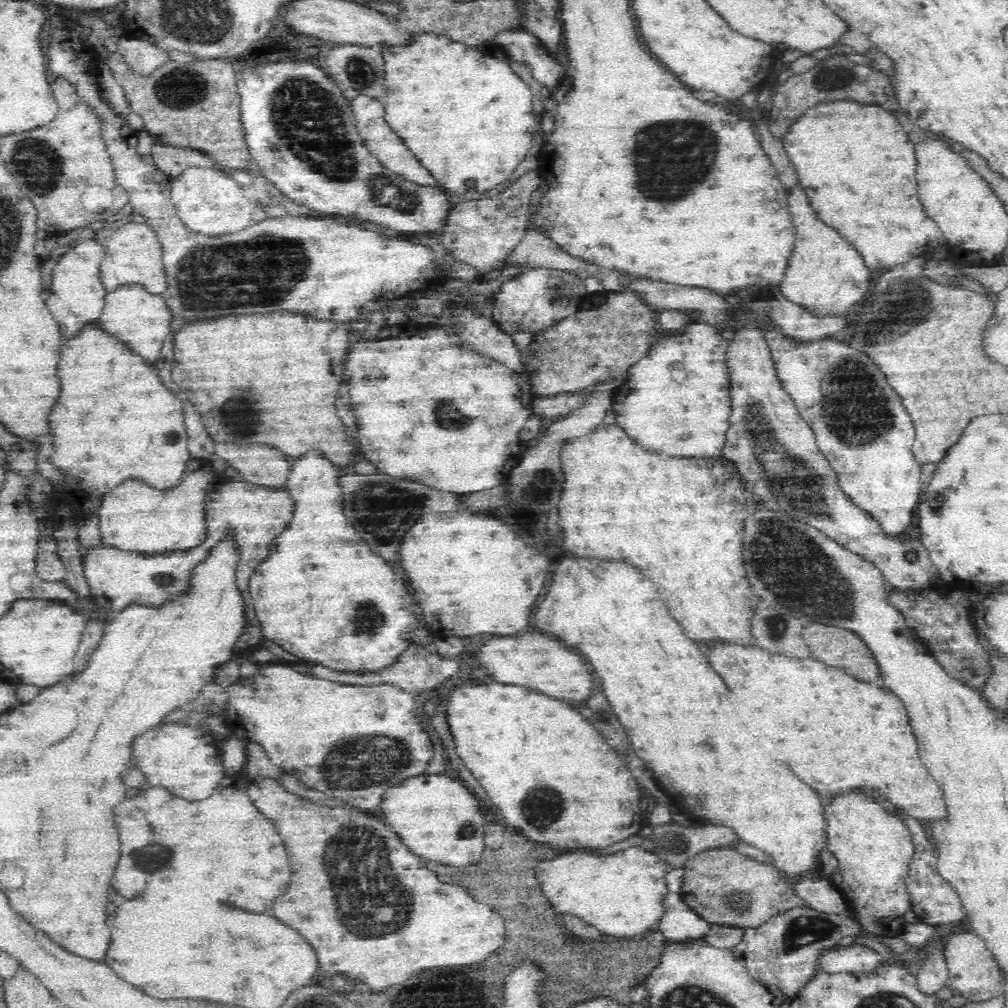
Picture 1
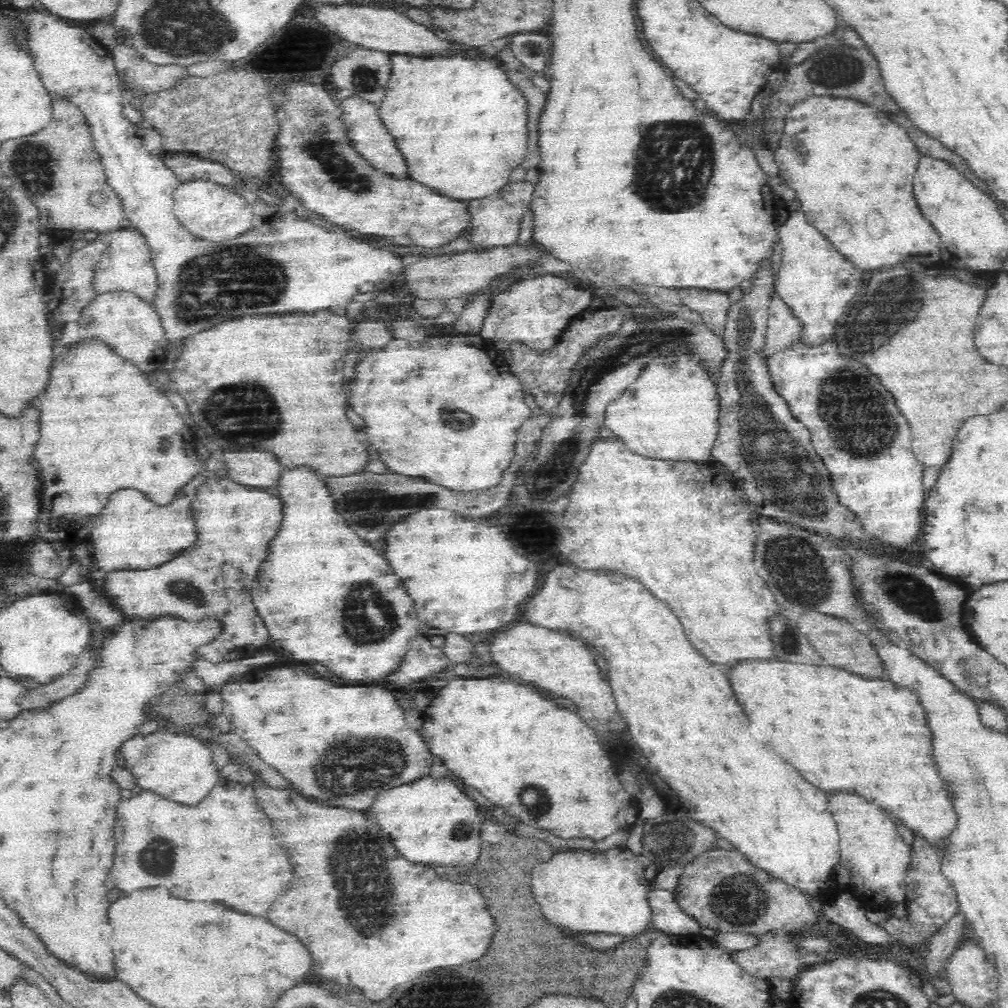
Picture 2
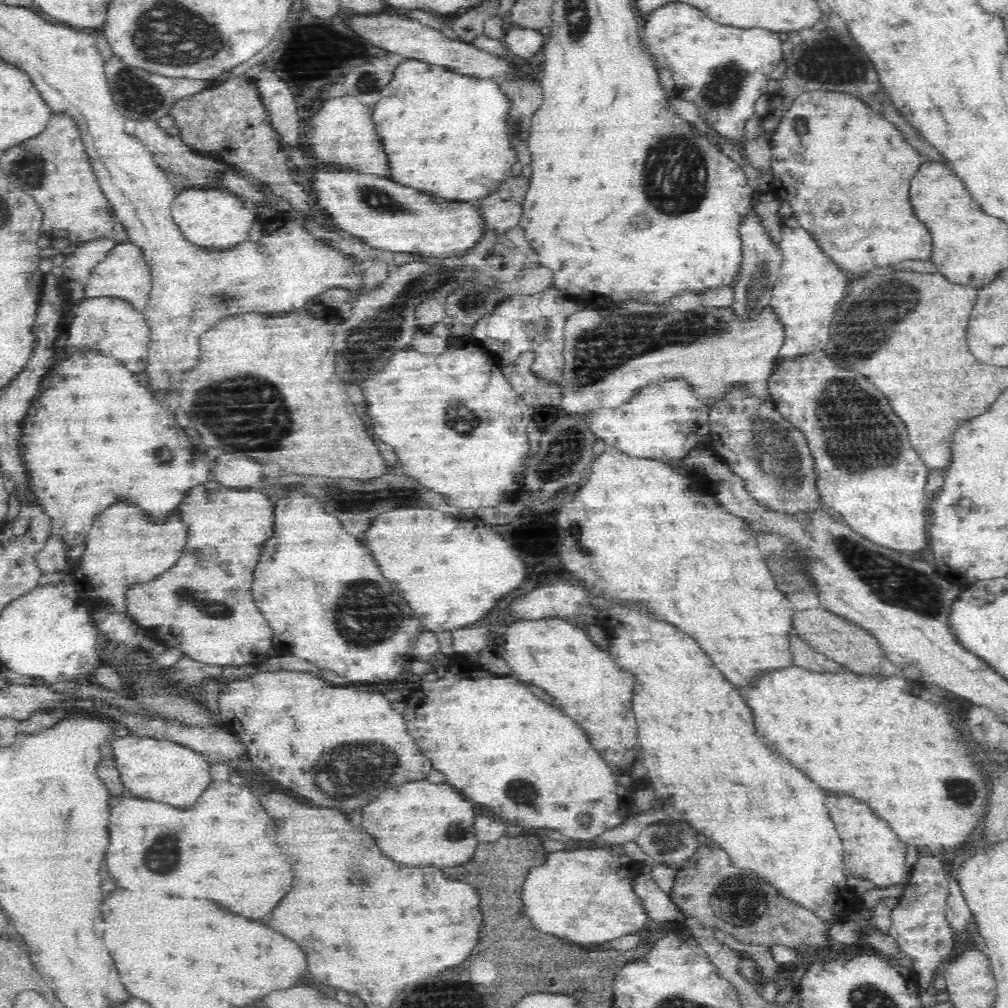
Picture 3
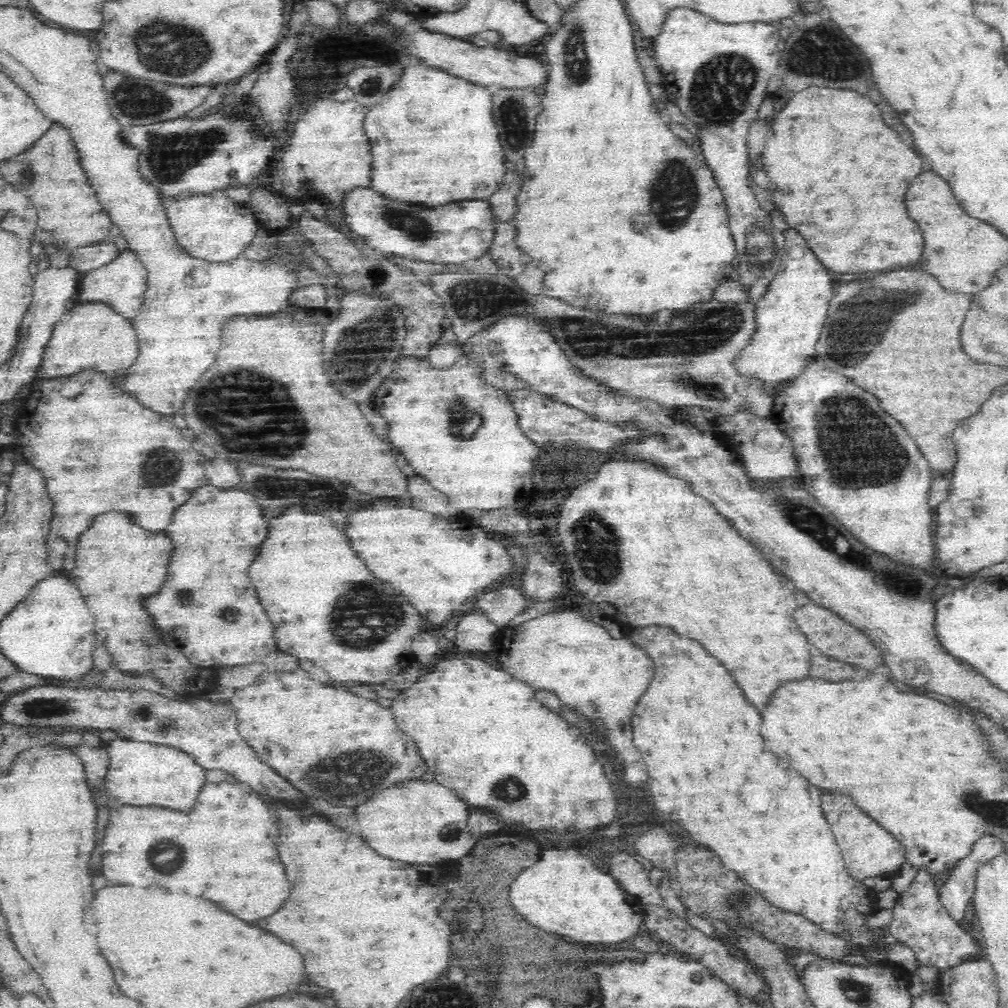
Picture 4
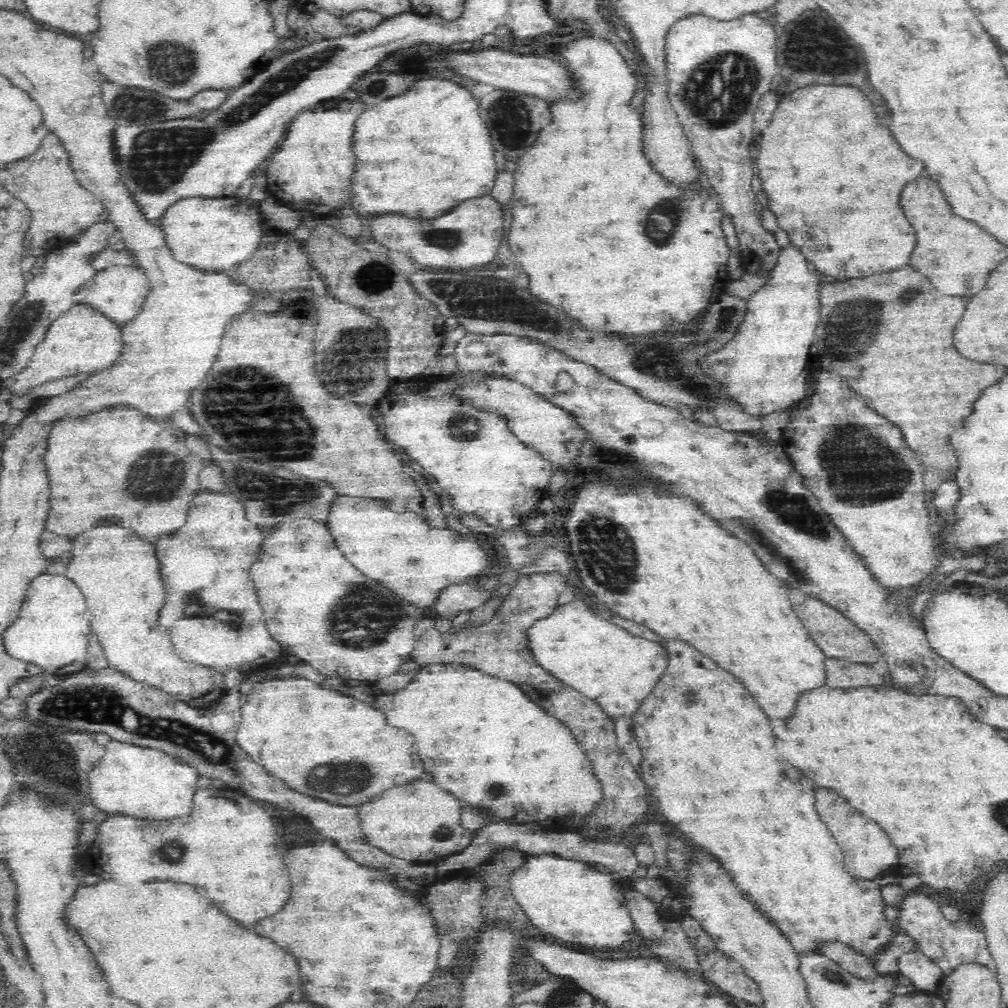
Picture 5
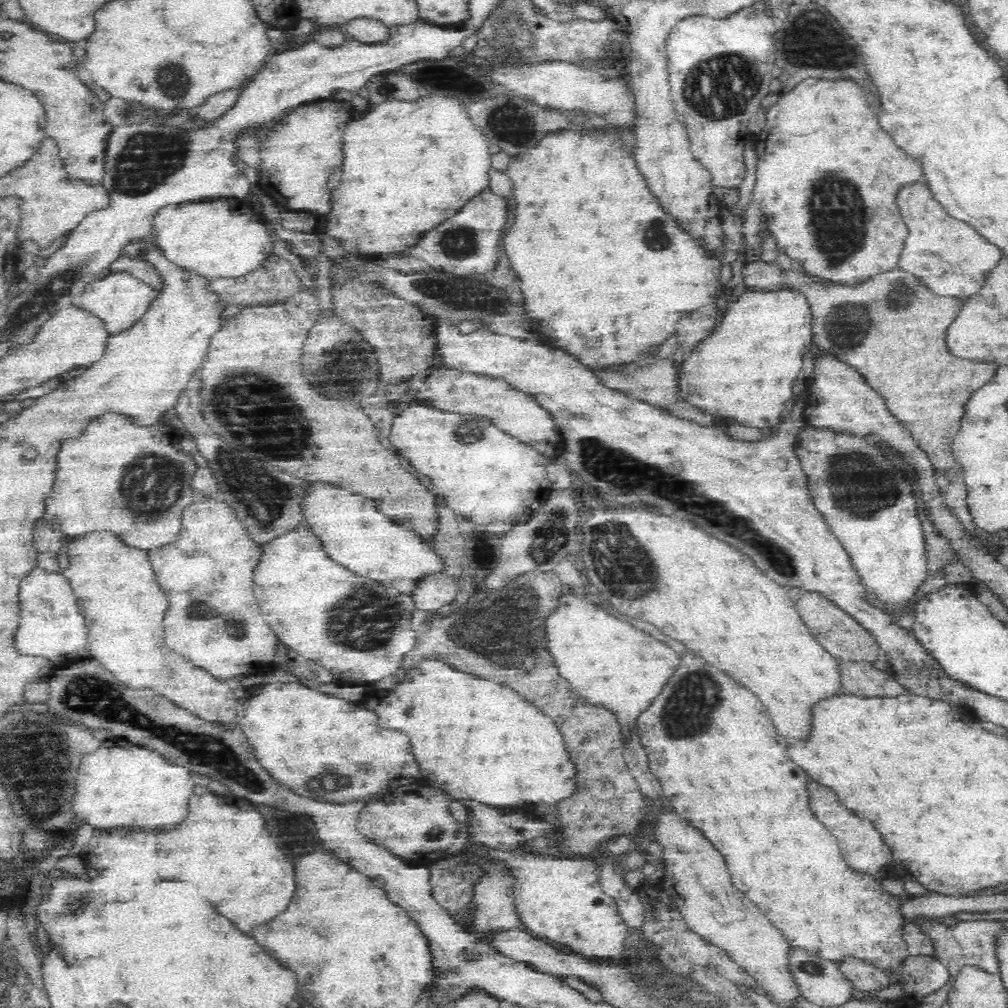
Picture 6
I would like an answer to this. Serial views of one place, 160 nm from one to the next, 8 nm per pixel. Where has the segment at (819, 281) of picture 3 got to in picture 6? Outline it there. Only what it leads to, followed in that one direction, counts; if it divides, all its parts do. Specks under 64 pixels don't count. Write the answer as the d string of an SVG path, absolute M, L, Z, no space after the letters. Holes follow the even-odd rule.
M748 288L748 290L737 298L736 302L730 302L728 304L728 309L719 319L720 324L716 326L716 330L714 330L708 338L700 340L700 342L696 344L696 348L692 350L692 354L690 354L690 356L686 358L686 362L684 362L684 370L681 370L682 380L680 380L681 399L690 402L690 404L696 406L696 408L700 408L702 414L706 414L706 416L714 416L714 418L732 418L732 420L740 424L740 426L758 428L760 431L763 429L775 430L783 421L783 418L780 420L780 416L785 416L786 410L789 408L789 406L786 406L786 402L788 402L789 405L795 397L792 390L794 390L794 380L796 380L798 372L802 370L802 354L804 354L806 340L813 338L811 329L811 308L805 294L797 290L766 291Z

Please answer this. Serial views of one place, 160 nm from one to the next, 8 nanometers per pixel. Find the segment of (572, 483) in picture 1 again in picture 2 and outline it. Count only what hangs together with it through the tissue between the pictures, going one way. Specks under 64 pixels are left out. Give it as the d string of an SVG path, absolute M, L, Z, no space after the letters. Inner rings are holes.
M602 440L600 444L592 446L592 450L588 454L588 462L585 462L585 464L586 468L581 470L582 480L578 480L578 484L570 492L570 504L564 512L564 526L562 526L564 542L560 544L560 550L562 550L564 558L568 558L568 562L576 568L598 570L598 572L606 572L606 574L622 574L622 576L634 578L640 584L644 584L644 588L650 594L654 594L658 600L668 604L668 608L680 618L690 642L702 652L704 658L708 658L714 664L734 668L742 660L778 659L774 654L774 641L768 624L774 616L782 614L782 608L778 606L778 602L776 602L774 594L770 592L766 580L762 580L762 576L758 576L758 570L756 570L756 564L754 564L754 554L756 554L754 526L752 526L752 522L742 522L744 518L752 517L746 516L746 514L752 514L752 507L745 499L736 500L736 498L744 498L739 492L730 492L732 488L737 490L736 484L731 481L731 477L721 468L706 466L706 464L714 464L713 462L674 462L674 460L652 460L652 458L636 456L636 454L628 452L628 448L620 440Z

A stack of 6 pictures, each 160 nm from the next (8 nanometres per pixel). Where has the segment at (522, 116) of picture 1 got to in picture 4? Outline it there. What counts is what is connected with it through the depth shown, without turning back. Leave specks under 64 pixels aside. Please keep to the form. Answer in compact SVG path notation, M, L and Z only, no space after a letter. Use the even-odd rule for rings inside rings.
M424 63L404 68L402 78L398 84L394 84L390 92L382 98L378 106L372 106L372 110L364 118L364 132L370 142L370 154L372 154L372 168L370 168L370 190L374 190L383 198L404 204L422 204L426 208L445 206L461 200L484 200L490 198L502 184L502 176L505 175L504 153L494 128L494 121L490 108L492 97L486 86L471 83L460 77L452 76L436 67L426 66Z

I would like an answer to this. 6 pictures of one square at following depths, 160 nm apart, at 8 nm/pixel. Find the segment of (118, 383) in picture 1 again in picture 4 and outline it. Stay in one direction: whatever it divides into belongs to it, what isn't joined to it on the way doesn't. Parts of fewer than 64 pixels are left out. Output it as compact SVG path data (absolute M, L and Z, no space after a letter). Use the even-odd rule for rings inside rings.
M80 372L70 378L36 379L24 399L24 406L18 408L18 420L14 421L17 446L21 446L21 452L30 454L28 460L46 476L46 488L54 502L51 532L71 545L78 542L78 536L90 528L98 514L110 510L126 512L134 524L148 532L163 531L172 523L176 508L192 496L193 490L209 484L198 456L199 450L176 452L178 456L173 452L158 452L160 434L180 434L180 430L168 418L138 406L130 396L118 396L110 384L110 380L96 372ZM64 386L68 390L64 390ZM90 452L96 452L96 460L90 460ZM90 484L96 486L90 488Z

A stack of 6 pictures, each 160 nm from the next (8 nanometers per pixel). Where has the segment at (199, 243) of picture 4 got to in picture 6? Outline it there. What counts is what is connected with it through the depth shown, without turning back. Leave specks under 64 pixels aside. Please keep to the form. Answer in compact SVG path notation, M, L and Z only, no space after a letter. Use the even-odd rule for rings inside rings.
M235 197L214 199L212 202L187 202L172 204L158 211L153 220L152 241L161 251L166 260L179 267L195 272L207 280L216 278L242 278L250 272L258 270L274 250L274 242L270 230L266 228L260 214L252 214L246 208L238 208Z

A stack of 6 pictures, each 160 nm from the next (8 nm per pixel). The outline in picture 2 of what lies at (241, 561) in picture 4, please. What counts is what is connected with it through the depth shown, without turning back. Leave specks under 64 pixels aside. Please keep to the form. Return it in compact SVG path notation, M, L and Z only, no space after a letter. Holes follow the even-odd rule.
M228 478L204 479L190 503L198 532L196 542L158 568L134 572L116 570L106 574L102 579L106 585L105 594L128 618L178 618L186 622L217 620L218 634L195 648L195 652L208 662L220 664L256 656L266 646L270 634L248 594L260 564L266 558L266 548L282 522L282 500L262 490L236 484ZM218 552L222 552L222 558ZM238 592L242 592L242 596Z

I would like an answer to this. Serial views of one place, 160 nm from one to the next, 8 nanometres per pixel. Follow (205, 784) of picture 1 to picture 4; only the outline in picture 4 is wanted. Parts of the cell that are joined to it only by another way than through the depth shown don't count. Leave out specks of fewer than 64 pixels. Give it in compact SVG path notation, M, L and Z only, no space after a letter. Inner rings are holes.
M114 739L103 743L109 754L109 766L103 776L101 792L120 806L160 806L166 810L190 812L200 789L206 784L206 772L190 755L164 745Z

